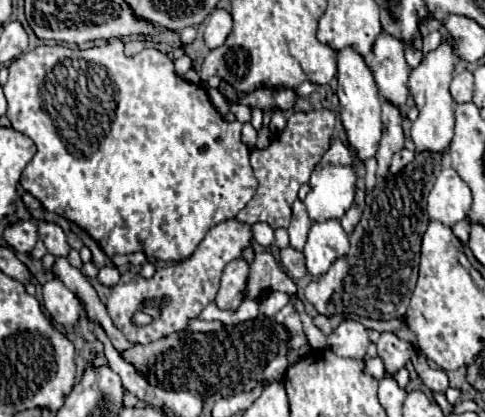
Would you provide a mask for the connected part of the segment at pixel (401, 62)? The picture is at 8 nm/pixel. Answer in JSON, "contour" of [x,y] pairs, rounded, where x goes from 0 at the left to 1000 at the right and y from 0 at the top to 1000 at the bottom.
{"contour":[[[786,79],[769,108],[769,132],[773,137],[765,137],[757,156],[773,185],[781,228],[794,242],[806,242],[806,252],[831,257],[843,233],[843,161],[831,137],[827,98],[810,94],[798,79]]]}

